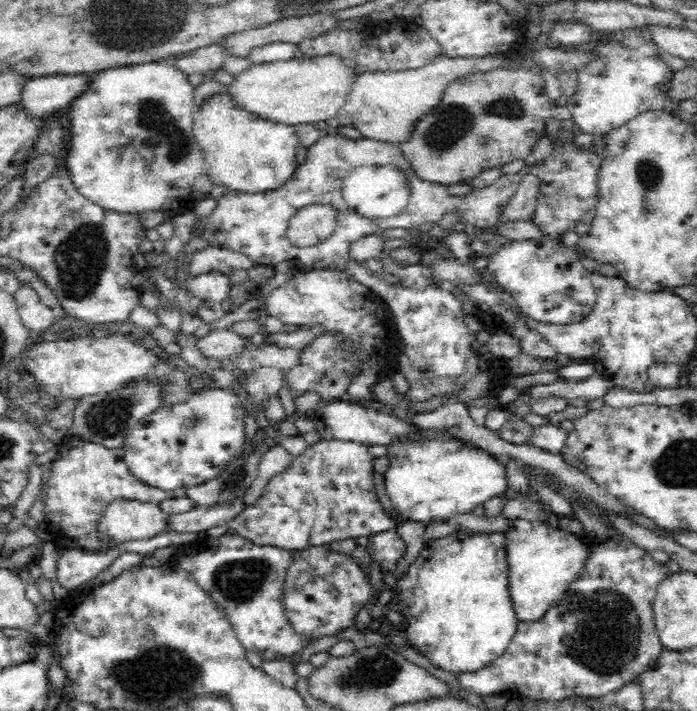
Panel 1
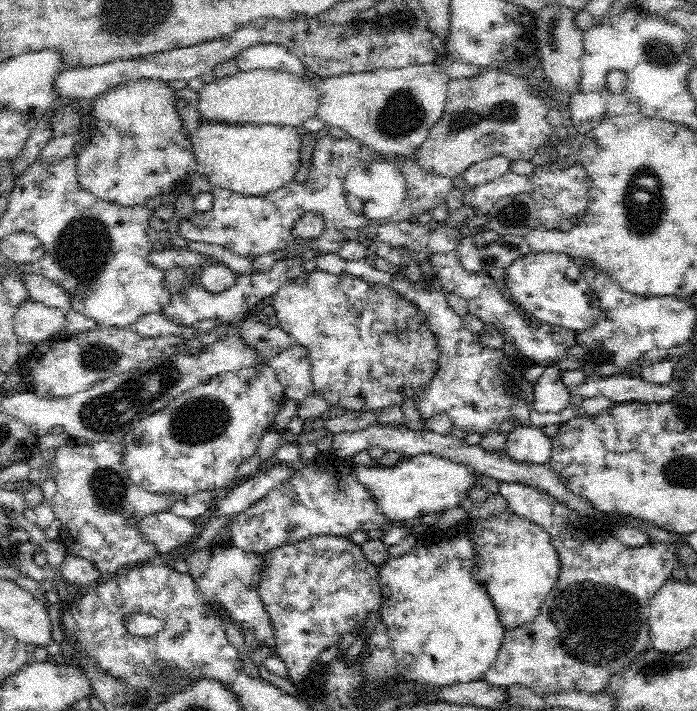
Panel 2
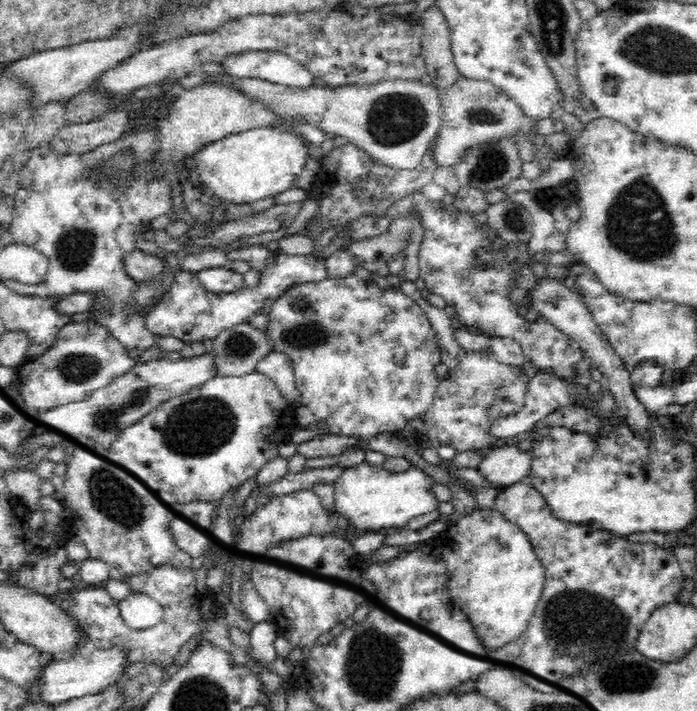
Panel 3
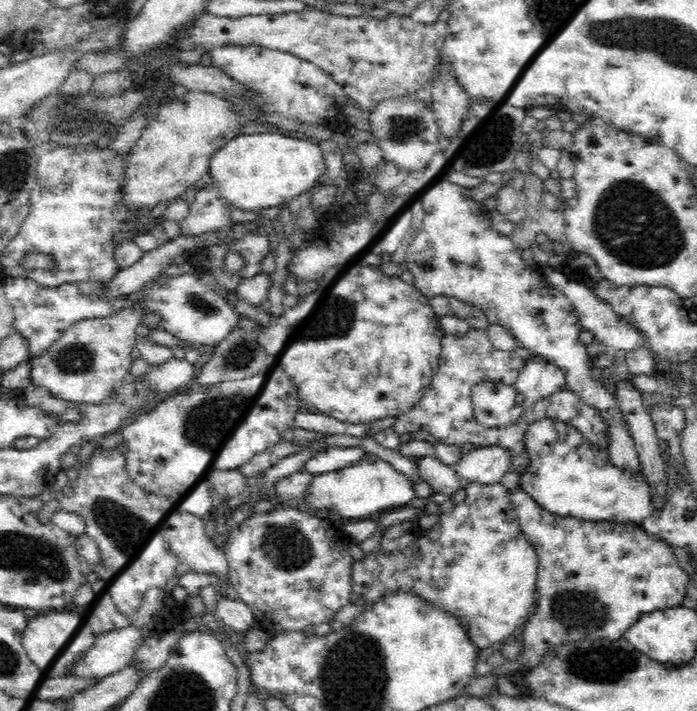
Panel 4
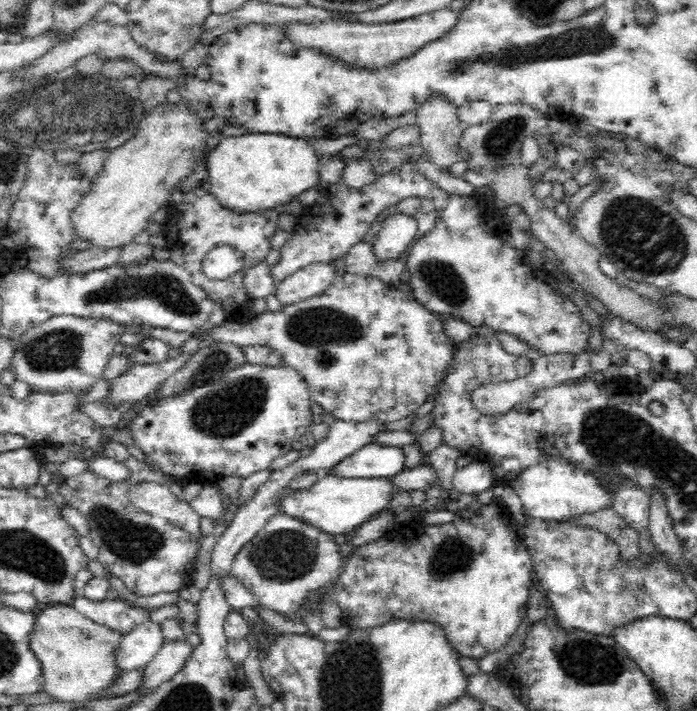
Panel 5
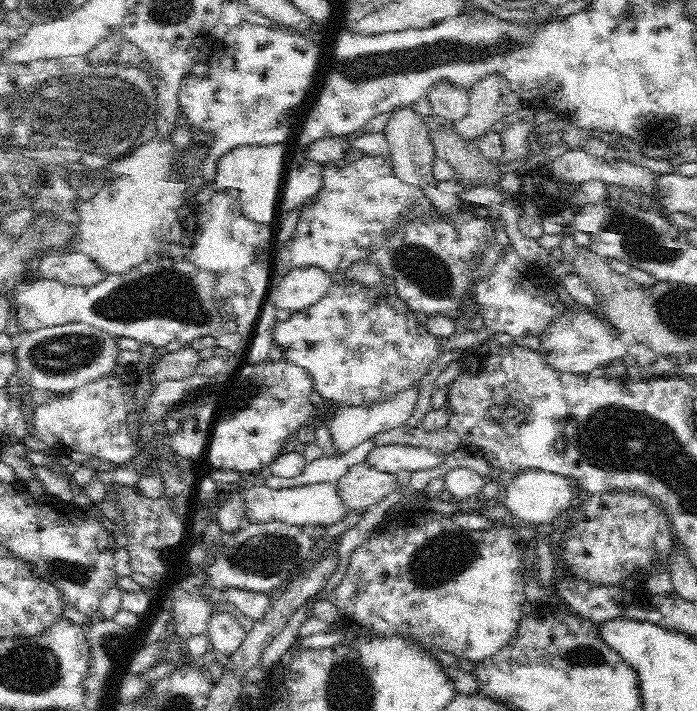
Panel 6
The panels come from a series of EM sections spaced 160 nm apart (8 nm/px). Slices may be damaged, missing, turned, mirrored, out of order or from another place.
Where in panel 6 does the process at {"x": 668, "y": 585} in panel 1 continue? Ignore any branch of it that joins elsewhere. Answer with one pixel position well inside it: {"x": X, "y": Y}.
{"x": 678, "y": 681}

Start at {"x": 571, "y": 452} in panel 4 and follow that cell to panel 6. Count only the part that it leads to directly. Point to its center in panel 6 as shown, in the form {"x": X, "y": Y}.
{"x": 537, "y": 497}

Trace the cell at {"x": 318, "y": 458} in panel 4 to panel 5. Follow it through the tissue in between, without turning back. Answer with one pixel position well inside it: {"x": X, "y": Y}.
{"x": 374, "y": 461}

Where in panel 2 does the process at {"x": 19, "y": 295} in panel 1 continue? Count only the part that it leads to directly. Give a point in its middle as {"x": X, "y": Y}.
{"x": 33, "y": 323}

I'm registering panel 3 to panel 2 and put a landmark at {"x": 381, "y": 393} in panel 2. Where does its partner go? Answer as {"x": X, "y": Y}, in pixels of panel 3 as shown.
{"x": 376, "y": 401}

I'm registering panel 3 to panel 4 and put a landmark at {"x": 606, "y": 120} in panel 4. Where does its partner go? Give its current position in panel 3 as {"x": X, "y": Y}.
{"x": 612, "y": 130}

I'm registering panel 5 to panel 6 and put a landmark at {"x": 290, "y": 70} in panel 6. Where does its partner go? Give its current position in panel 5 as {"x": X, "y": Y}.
{"x": 278, "y": 65}

